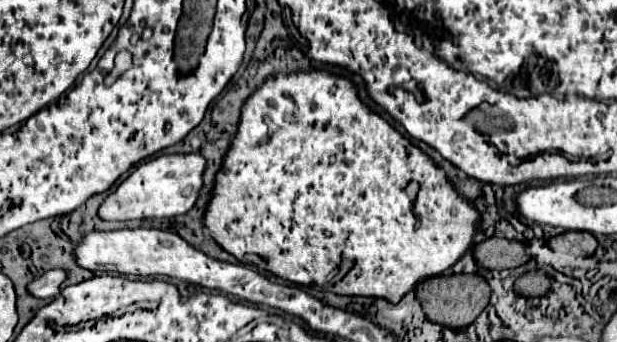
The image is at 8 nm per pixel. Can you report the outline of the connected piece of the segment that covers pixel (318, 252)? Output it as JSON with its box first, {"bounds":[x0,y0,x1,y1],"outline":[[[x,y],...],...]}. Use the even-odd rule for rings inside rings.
{"bounds":[205,71,479,303],"outline":[[[311,71],[311,73],[295,73],[295,75],[277,75],[275,79],[267,79],[267,83],[263,83],[263,87],[259,87],[259,91],[255,91],[243,105],[243,115],[241,115],[241,123],[239,123],[239,135],[235,135],[235,143],[231,143],[231,151],[227,153],[227,163],[223,163],[223,169],[217,175],[217,183],[215,183],[215,191],[211,197],[211,203],[207,207],[205,213],[205,227],[213,233],[215,241],[229,251],[231,255],[235,255],[237,259],[243,259],[245,253],[257,253],[261,255],[267,265],[265,269],[271,271],[273,275],[297,283],[297,285],[313,285],[313,287],[325,287],[331,277],[333,271],[337,269],[337,265],[341,263],[343,257],[351,257],[355,259],[353,267],[349,269],[349,273],[335,285],[331,285],[331,291],[335,291],[337,295],[365,295],[365,297],[385,297],[391,303],[397,303],[407,291],[411,291],[419,281],[431,277],[431,275],[439,275],[445,269],[449,269],[459,257],[463,257],[471,243],[473,243],[473,235],[477,229],[477,221],[479,215],[473,209],[473,205],[463,199],[453,187],[451,183],[445,179],[445,171],[439,169],[425,153],[421,153],[417,147],[413,147],[399,131],[395,131],[385,119],[381,119],[377,113],[369,111],[357,97],[357,89],[353,87],[351,81],[343,79],[343,77],[335,77],[331,73],[325,71]],[[291,115],[295,121],[287,123],[285,117]],[[415,179],[419,183],[419,193],[417,199],[411,205],[409,195],[405,193],[407,183]]]}

